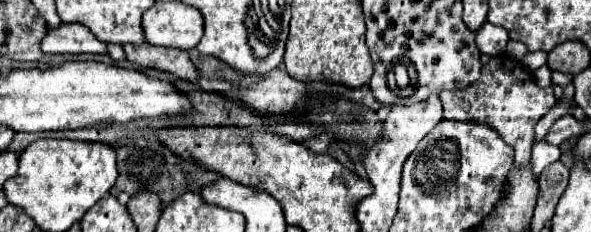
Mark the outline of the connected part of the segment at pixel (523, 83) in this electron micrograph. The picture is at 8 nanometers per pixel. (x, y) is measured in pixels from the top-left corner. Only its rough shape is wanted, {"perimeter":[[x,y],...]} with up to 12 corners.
{"perimeter":[[513,57],[439,93],[445,119],[493,127],[531,159],[537,121],[555,105]]}

